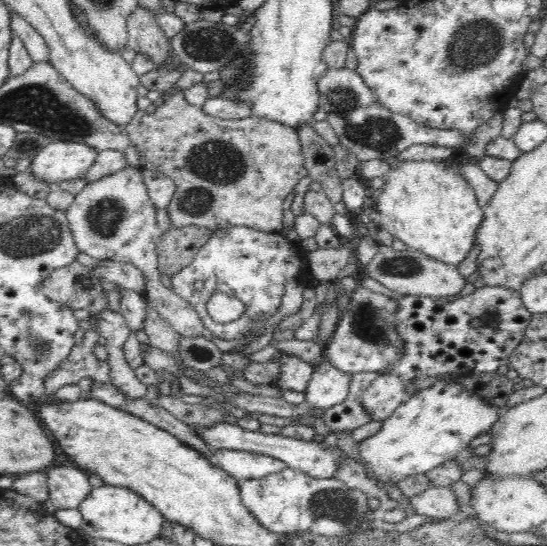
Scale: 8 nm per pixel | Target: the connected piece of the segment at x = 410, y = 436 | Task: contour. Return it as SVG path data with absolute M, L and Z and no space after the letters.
M445 376L430 387L407 396L405 402L382 421L381 430L359 442L365 472L383 482L397 484L412 474L426 474L445 460L456 458L475 436L487 434L499 420L500 407L467 391L461 383Z

